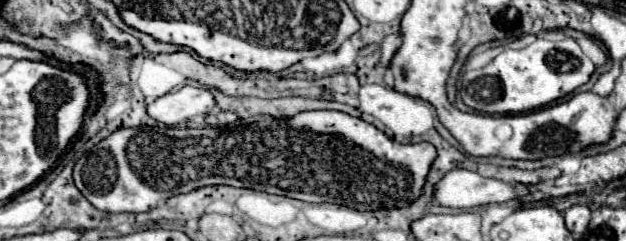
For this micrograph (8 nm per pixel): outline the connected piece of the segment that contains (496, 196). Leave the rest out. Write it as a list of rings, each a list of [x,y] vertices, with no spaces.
[[[453,169],[435,185],[433,203],[447,207],[479,207],[491,203],[505,203],[511,199],[525,199],[531,193],[529,185],[505,183],[499,179],[481,177],[475,171]]]

